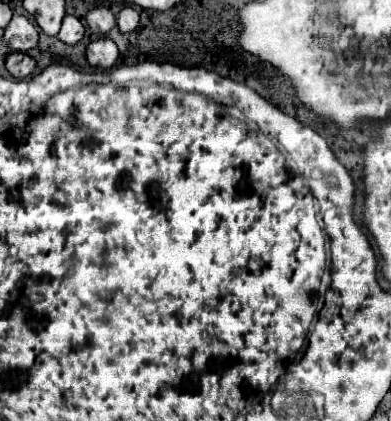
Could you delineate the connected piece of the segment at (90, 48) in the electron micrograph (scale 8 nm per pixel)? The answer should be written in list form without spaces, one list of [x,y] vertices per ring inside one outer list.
[[[98,38],[98,40],[92,40],[88,46],[86,46],[86,60],[90,66],[94,68],[102,68],[102,70],[108,70],[114,66],[118,58],[118,48],[116,44],[110,40],[110,38]]]

